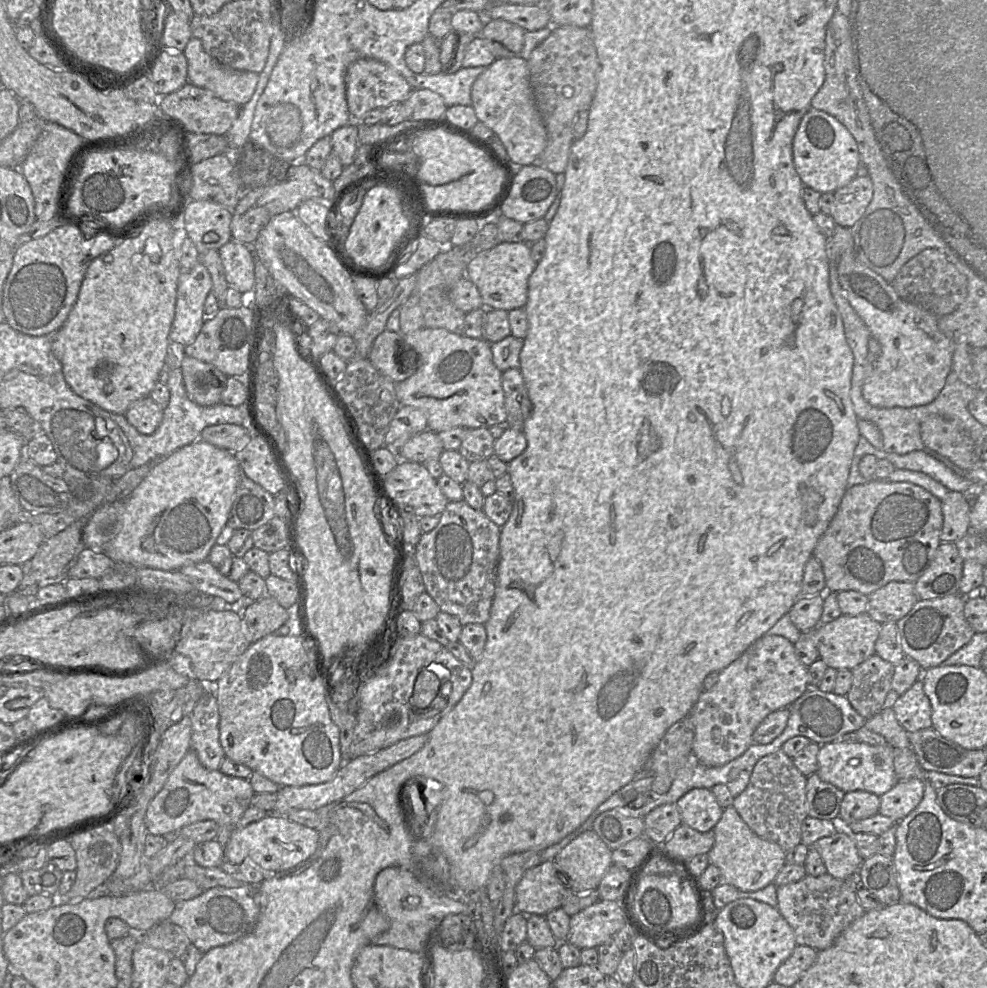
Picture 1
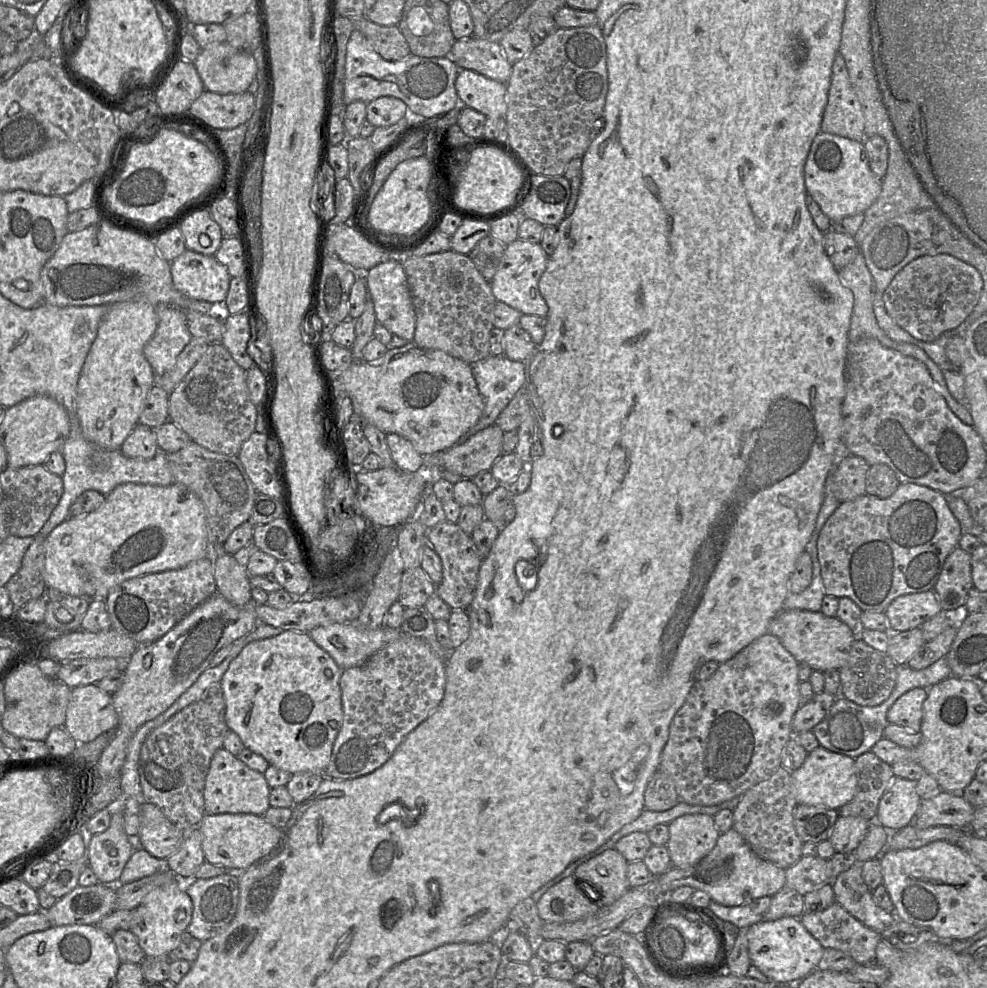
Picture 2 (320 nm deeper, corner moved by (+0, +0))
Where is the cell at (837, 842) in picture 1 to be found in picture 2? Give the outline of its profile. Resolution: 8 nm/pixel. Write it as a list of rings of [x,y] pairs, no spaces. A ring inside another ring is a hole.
[[[802,856],[785,870],[785,875],[786,885],[803,896],[829,883],[827,860],[814,856]]]

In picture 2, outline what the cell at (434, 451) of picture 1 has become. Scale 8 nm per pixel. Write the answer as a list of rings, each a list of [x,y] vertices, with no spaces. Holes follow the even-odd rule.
[[[495,423],[478,431],[464,442],[457,442],[451,448],[435,453],[437,469],[447,470],[463,478],[472,479],[483,471],[489,471],[503,452],[504,432]]]

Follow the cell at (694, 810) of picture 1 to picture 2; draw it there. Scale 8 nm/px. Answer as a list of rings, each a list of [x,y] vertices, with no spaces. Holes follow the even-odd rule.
[[[685,814],[668,824],[669,840],[666,847],[671,859],[671,867],[688,868],[698,863],[715,847],[720,832],[714,819],[708,814]]]

